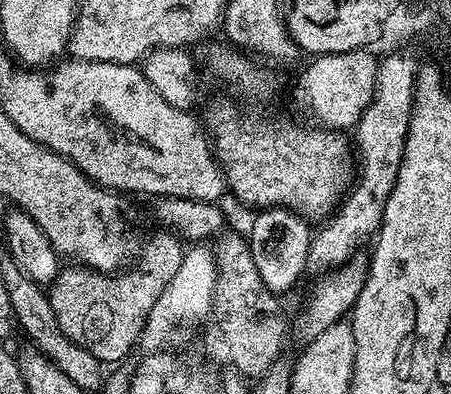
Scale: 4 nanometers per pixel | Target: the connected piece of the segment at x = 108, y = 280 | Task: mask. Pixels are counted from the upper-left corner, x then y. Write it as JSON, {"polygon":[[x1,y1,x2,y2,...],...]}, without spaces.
{"polygon":[[157,231,144,244,139,264,116,274,100,273,84,266,62,268,47,296,59,327,72,342,91,351,103,365,115,365,138,344,149,313,179,272,186,248,182,238,171,231]]}

